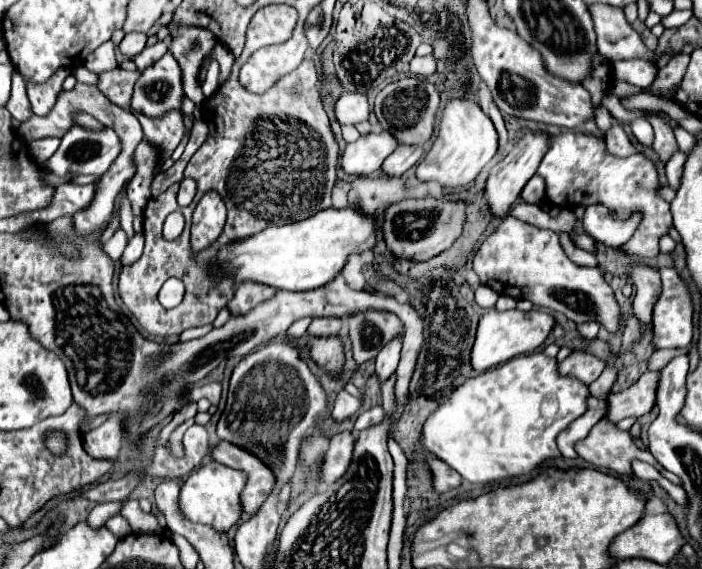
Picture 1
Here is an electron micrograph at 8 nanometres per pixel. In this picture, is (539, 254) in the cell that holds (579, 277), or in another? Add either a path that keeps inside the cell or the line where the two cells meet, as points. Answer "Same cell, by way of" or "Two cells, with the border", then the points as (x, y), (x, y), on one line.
Same cell, by way of (560, 270)

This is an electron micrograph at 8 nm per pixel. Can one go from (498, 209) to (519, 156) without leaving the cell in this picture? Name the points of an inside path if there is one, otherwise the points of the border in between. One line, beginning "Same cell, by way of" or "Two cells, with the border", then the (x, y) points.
Same cell, by way of (518, 170)

